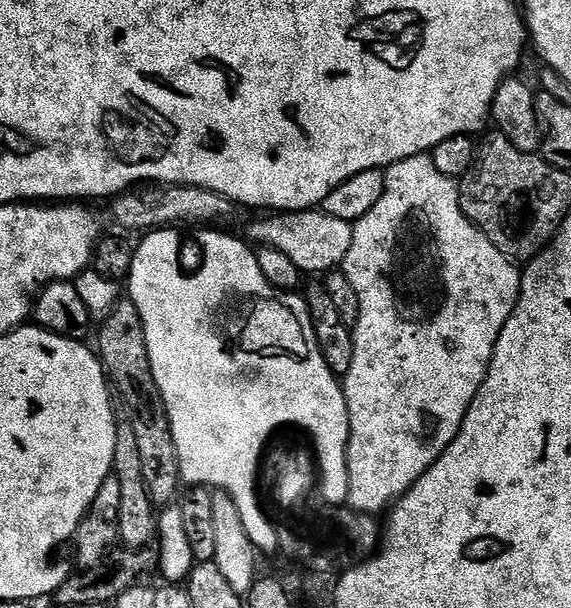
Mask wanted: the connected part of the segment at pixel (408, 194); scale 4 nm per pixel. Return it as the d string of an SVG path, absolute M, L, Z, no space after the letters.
M420 153L397 161L384 170L385 190L382 198L365 215L352 222L353 238L351 249L347 251L343 272L345 278L355 287L355 295L359 299L359 315L357 324L352 326L353 354L351 367L344 370L343 388L345 402L349 412L349 450L347 451L347 487L349 488L348 508L361 513L379 514L380 509L388 510L398 499L404 497L406 491L430 469L443 455L445 445L424 445L421 436L425 433L425 424L434 421L437 429L446 435L452 435L461 427L465 410L475 399L479 387L489 370L493 358L493 348L517 306L517 298L521 296L522 270L505 254L492 245L489 236L482 233L476 225L472 225L461 210L461 194L459 185L454 178L443 175L435 167L432 156Z

